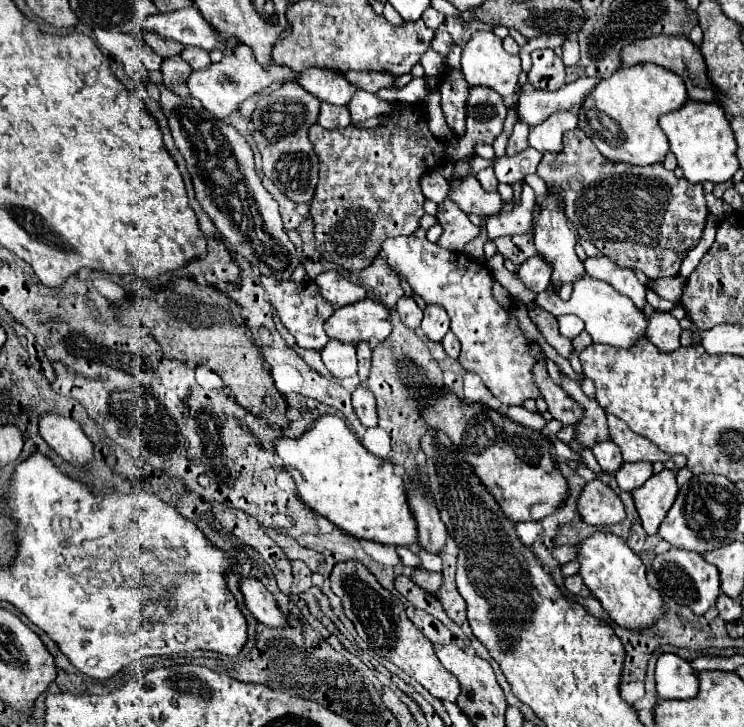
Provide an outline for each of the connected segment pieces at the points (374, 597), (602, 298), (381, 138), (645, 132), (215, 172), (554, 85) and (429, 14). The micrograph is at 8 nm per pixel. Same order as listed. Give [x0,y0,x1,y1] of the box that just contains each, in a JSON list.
[[330,560,460,704],[535,274,646,348],[310,110,444,272],[578,64,686,166],[158,86,300,280],[528,50,564,90],[422,8,444,30]]

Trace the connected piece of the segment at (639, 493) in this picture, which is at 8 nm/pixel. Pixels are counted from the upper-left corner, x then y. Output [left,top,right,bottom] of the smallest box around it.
[632,470,678,534]

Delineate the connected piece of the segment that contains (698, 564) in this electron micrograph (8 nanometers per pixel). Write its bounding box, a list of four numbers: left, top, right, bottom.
[654,548,720,616]

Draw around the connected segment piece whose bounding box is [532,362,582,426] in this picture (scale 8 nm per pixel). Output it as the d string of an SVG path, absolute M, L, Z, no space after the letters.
M536 364L532 368L532 376L536 386L540 386L540 394L548 404L548 412L554 420L562 422L562 426L572 426L582 418L582 406L576 404L554 380L550 380L546 364Z

